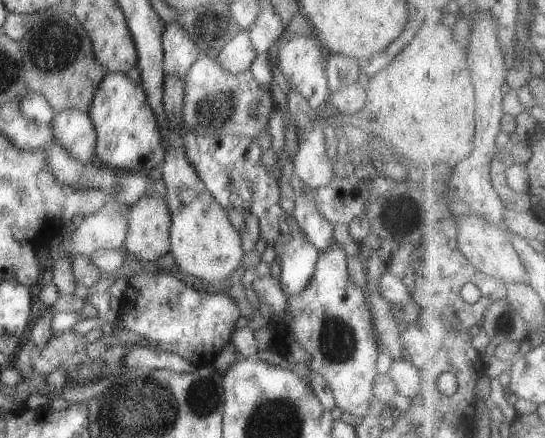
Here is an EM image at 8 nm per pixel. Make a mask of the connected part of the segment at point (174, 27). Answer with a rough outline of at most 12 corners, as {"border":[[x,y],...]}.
{"border":[[178,23],[161,38],[165,75],[186,77],[201,56]]}

